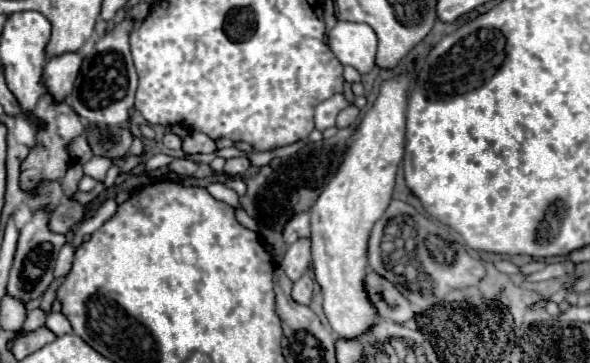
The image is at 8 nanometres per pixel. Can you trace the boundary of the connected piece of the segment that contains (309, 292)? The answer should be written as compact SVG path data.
M301 276L295 284L293 284L293 300L297 304L309 306L313 300L313 280L309 276Z

